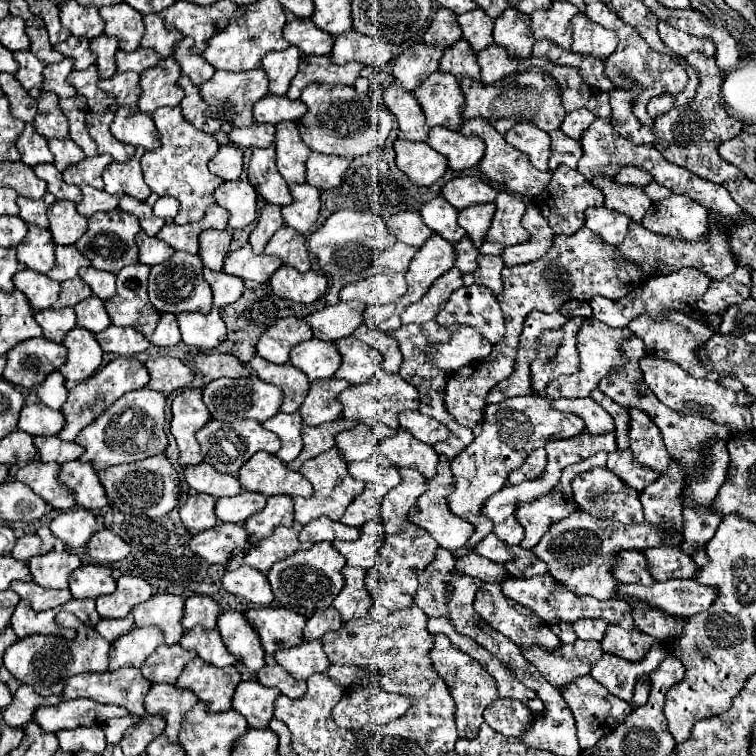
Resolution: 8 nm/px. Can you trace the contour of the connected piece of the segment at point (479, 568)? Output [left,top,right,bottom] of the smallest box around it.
[455,553,509,581]

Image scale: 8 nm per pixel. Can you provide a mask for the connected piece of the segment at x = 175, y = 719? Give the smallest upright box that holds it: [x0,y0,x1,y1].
[145,683,199,743]

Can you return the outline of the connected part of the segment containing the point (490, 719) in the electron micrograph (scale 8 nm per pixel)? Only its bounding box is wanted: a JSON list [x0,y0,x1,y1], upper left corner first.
[485,699,533,737]

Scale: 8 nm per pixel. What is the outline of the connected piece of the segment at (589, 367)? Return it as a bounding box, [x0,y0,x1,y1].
[547,319,631,399]

